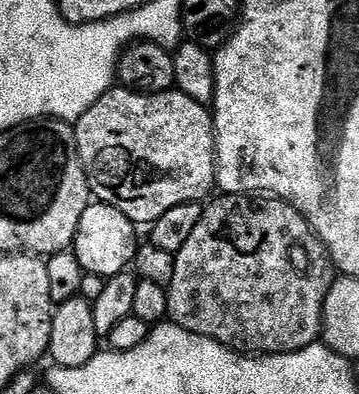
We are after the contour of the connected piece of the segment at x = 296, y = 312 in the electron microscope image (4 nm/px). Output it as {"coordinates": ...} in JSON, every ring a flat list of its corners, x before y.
{"coordinates":[[227,194,218,197,209,203,211,206,207,205,203,209,200,224,196,224,196,232,192,232,192,236,188,236,188,244,184,244,184,248,180,248,173,259,173,262,175,261,174,287,169,287,168,290,168,310,172,318,174,314,173,321,186,330,216,340,221,346,228,346,231,350,237,350,251,356,291,354,297,350,303,350,305,346,315,345,322,332,322,309,330,287,336,281,336,270,331,263,330,255,322,253,322,249,319,249,314,238,308,234,306,226,303,226,302,220,298,218,297,208,283,198,251,196,249,194]]}

